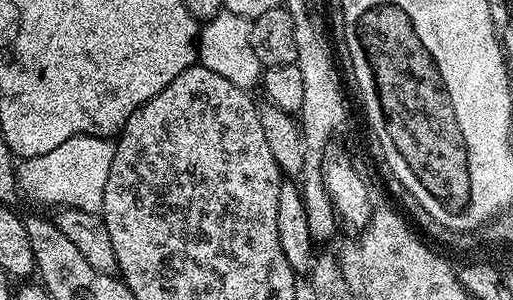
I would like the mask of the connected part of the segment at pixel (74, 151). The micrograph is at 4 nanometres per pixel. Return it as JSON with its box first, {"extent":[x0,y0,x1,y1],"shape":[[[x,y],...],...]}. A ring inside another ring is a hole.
{"extent":[17,137,114,213],"shape":[[[104,137],[64,139],[60,147],[27,157],[17,166],[18,188],[42,205],[98,213],[104,203],[104,183],[108,183],[108,171],[112,171],[114,146],[113,140]]]}

